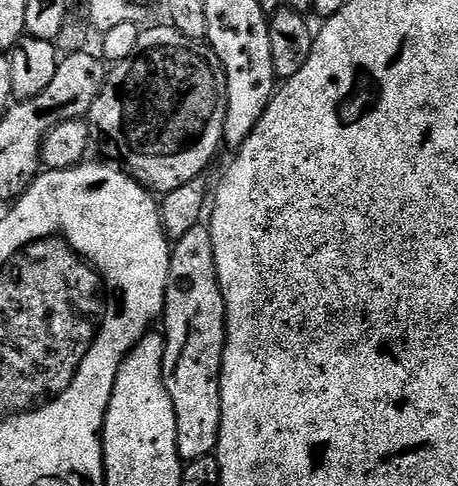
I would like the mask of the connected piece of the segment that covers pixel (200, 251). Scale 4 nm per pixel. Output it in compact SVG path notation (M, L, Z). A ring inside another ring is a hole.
M209 224L191 227L181 239L173 242L166 288L165 321L164 387L168 387L168 395L176 411L178 453L183 462L189 463L209 457L217 450L222 422L222 360L226 346L226 304L216 271L216 251L212 247Z

